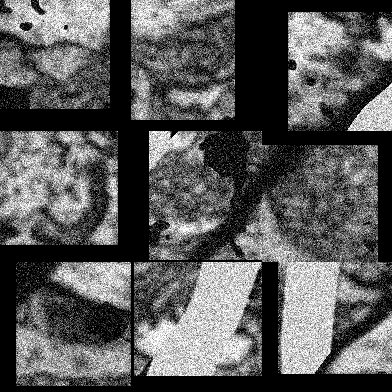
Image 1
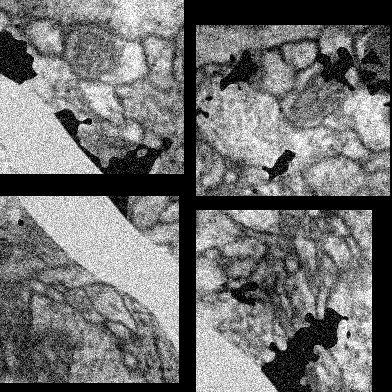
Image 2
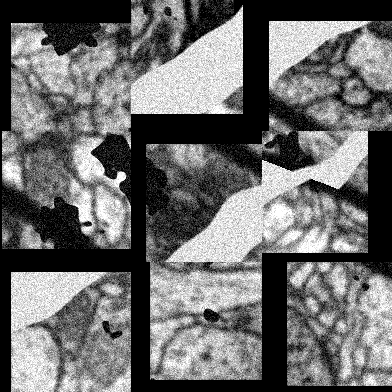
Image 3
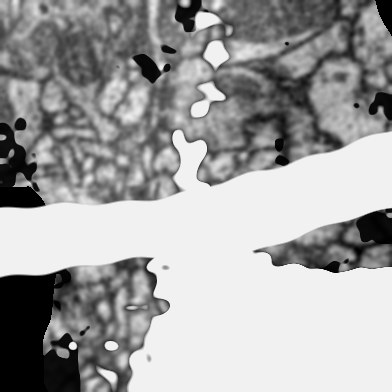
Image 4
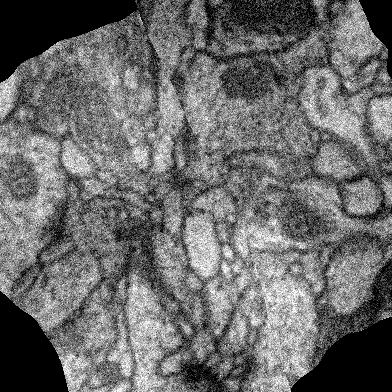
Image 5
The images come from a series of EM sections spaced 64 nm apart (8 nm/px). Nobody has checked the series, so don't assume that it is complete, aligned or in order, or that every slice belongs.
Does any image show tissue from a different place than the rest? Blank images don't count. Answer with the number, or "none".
1

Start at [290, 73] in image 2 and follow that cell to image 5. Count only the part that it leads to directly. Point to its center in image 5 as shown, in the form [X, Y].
[334, 162]

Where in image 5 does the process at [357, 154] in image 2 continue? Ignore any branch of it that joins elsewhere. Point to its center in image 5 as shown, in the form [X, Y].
[310, 263]

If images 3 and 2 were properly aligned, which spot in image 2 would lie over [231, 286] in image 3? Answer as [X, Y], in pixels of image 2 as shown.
[241, 32]

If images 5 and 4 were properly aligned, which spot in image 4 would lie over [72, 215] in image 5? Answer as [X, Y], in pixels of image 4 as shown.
[39, 151]

